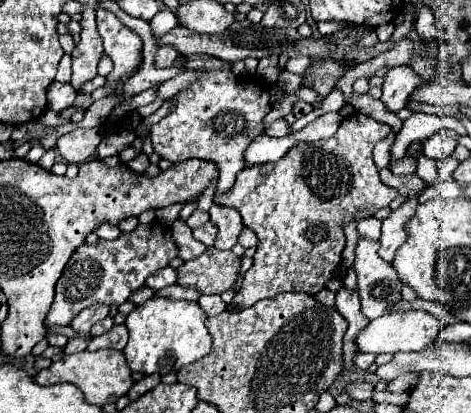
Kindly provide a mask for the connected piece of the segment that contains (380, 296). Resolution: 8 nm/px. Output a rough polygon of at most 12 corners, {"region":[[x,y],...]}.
{"region":[[358,237],[354,271],[362,313],[376,319],[402,299],[400,279]]}

